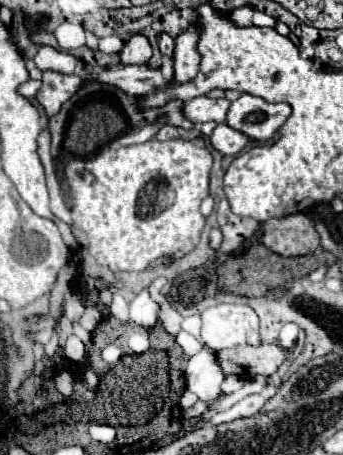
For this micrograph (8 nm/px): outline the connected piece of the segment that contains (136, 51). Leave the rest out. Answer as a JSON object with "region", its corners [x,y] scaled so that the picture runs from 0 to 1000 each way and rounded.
{"region":[[[379,79],[350,114],[356,141],[426,141],[443,123],[443,101],[426,79]]]}

